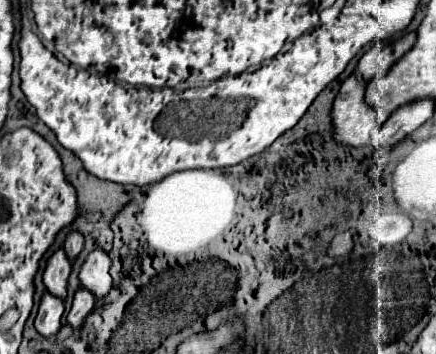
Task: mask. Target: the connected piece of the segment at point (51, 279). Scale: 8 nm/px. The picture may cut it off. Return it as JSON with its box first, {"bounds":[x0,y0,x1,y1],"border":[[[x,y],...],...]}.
{"bounds":[43,247,71,299],"border":[[[63,247],[47,257],[47,265],[43,271],[43,283],[53,295],[57,295],[61,299],[65,299],[65,295],[67,295],[65,285],[67,285],[69,271],[71,271],[71,263],[67,261]]]}

